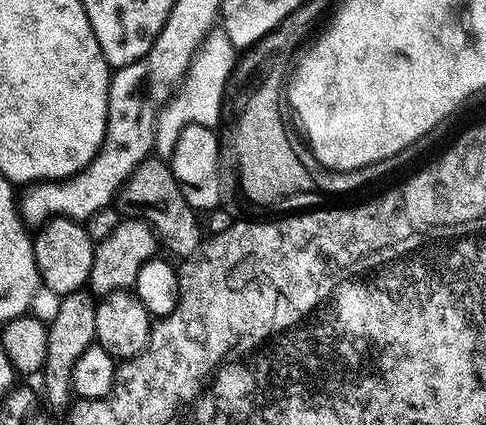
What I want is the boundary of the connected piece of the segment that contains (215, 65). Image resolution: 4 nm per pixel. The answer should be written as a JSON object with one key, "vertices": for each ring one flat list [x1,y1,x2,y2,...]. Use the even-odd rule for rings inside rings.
{"vertices":[[222,28,212,29,211,33,203,39,198,53,192,58,187,73,177,87,177,93,167,101,167,105,159,112,159,119,155,122,155,148,158,157,170,159,173,148,177,148,177,136,186,126,201,124,212,128,218,127,221,122,227,81,237,61,237,49,230,42,229,36]]}

